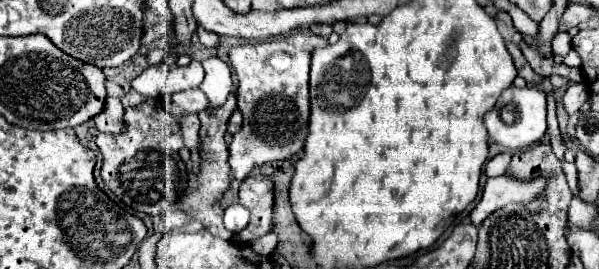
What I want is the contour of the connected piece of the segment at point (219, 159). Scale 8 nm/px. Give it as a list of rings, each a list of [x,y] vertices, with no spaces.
[[[230,95],[228,101],[214,109],[208,107],[206,111],[200,113],[200,163],[198,163],[198,173],[192,173],[192,169],[188,169],[188,187],[184,191],[184,197],[178,201],[180,209],[184,213],[188,213],[192,219],[200,221],[202,227],[206,231],[210,231],[212,235],[220,237],[220,239],[232,239],[234,233],[230,233],[224,223],[222,223],[222,207],[220,207],[220,199],[222,195],[230,189],[230,165],[228,165],[228,147],[224,143],[224,133],[226,133],[226,125],[230,115],[236,109],[236,95]]]

